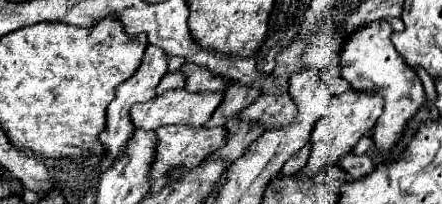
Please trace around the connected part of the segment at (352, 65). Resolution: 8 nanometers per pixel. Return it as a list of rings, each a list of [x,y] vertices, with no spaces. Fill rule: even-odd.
[[[385,20],[373,22],[363,30],[359,30],[357,34],[349,36],[341,52],[343,78],[351,84],[351,88],[377,92],[385,98],[385,110],[377,120],[375,134],[373,134],[373,142],[379,150],[393,148],[393,144],[403,134],[405,122],[419,110],[419,102],[425,102],[425,90],[421,86],[421,80],[417,78],[415,70],[405,64],[401,54],[391,44],[391,34],[393,34],[393,28],[389,26],[389,22]],[[383,88],[389,88],[389,90],[383,90]]]

